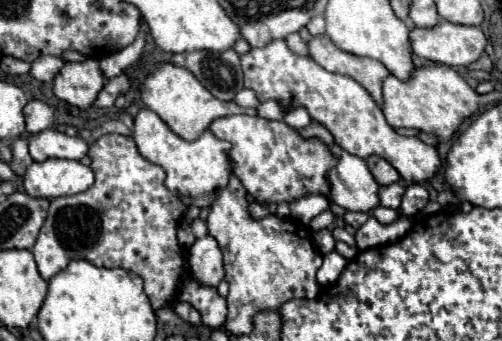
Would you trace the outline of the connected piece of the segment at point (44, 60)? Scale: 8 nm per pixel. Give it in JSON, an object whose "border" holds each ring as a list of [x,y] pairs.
{"border":[[[40,56],[40,58],[36,58],[36,60],[32,62],[30,74],[32,74],[36,80],[40,80],[40,82],[52,82],[54,76],[62,70],[64,64],[66,64],[66,62],[64,62],[64,58],[60,58],[60,56]]]}

